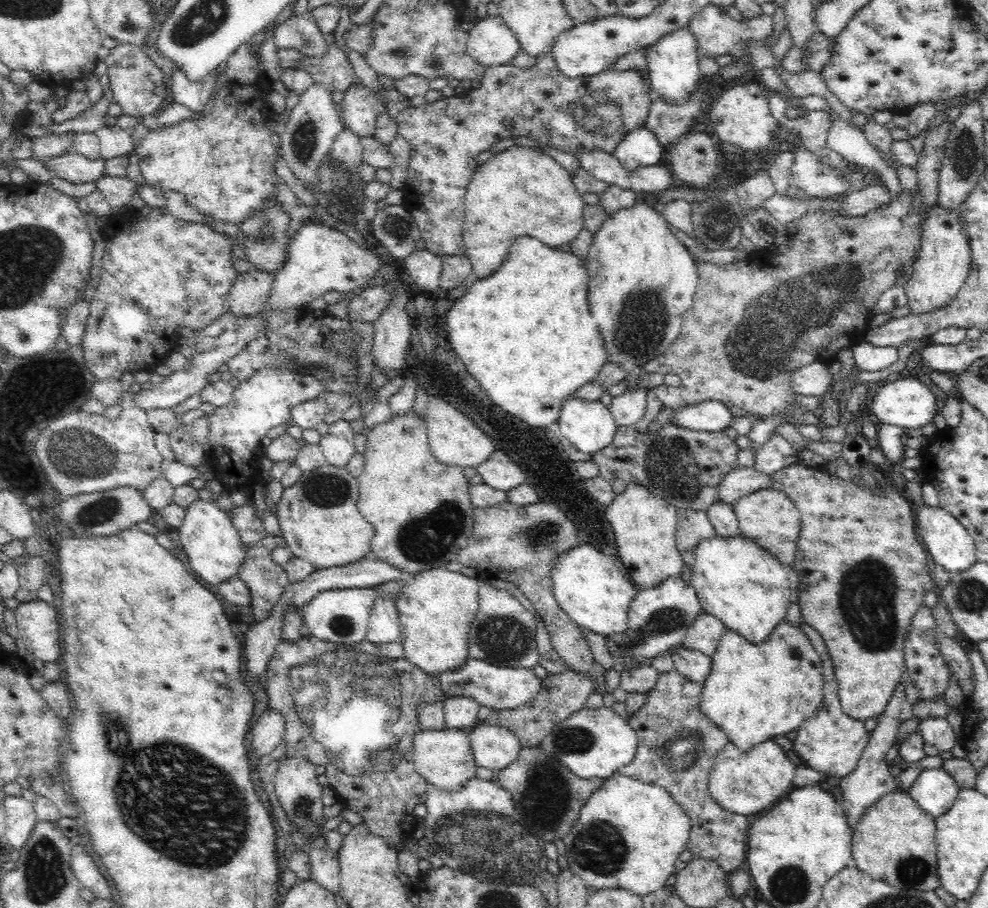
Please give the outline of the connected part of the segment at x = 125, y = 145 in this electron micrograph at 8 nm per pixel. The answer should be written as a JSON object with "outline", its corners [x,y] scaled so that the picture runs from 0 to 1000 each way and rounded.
{"outline":[[[108,138],[97,142],[99,159],[102,163],[102,174],[109,176],[123,171],[130,171],[137,165],[134,153],[134,142],[123,142],[119,138]]]}

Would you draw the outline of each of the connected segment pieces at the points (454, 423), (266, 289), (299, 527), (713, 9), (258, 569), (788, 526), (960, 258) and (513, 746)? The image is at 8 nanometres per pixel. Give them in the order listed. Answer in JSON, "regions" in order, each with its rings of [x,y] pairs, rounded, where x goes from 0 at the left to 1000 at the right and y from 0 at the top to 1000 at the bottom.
{"regions":[[[[434,438],[431,461],[434,496],[443,510],[464,512],[466,515],[476,513],[482,515],[488,511],[502,496],[498,485],[485,474],[478,463],[459,449],[451,441]]],[[[265,297],[242,301],[232,322],[233,343],[242,349],[255,348],[269,337],[277,302]]],[[[330,511],[313,521],[307,520],[302,531],[286,540],[285,548],[279,557],[282,581],[295,610],[314,618],[319,627],[345,624],[371,615],[379,590],[379,580],[363,564],[362,546],[361,526],[356,525],[349,515]]],[[[716,4],[700,18],[695,32],[703,41],[706,54],[716,59],[731,62],[739,59],[744,48],[752,45],[771,45],[779,41],[782,35],[782,20],[775,15],[761,20],[745,23],[730,11],[730,8]]],[[[271,589],[271,593],[266,593],[260,600],[255,600],[249,607],[239,632],[251,646],[252,672],[259,686],[272,680],[275,670],[285,659],[284,654],[294,644],[289,629],[273,616],[279,595],[281,593]]],[[[771,537],[749,548],[742,556],[742,564],[747,574],[749,589],[765,596],[771,605],[775,605],[779,611],[785,613],[789,621],[798,624],[804,619],[808,586],[810,586],[810,566],[796,543]]],[[[943,227],[935,256],[932,256],[932,270],[922,295],[921,306],[914,315],[919,341],[923,347],[934,347],[955,339],[974,317],[982,297],[982,272],[974,256],[974,242],[968,233],[957,233],[949,227]]],[[[491,795],[475,803],[474,809],[482,844],[492,850],[512,846],[529,823],[518,805]]]]}

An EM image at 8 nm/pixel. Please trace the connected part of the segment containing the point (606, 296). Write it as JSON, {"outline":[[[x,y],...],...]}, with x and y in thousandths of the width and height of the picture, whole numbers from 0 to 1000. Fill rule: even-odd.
{"outline":[[[644,225],[644,227],[638,229],[628,230],[620,237],[615,238],[610,243],[609,249],[600,258],[600,268],[591,290],[595,301],[595,319],[593,323],[597,324],[595,326],[595,330],[597,330],[597,344],[601,344],[601,352],[605,352],[605,361],[609,361],[609,370],[613,370],[613,400],[623,401],[631,406],[642,403],[650,404],[665,392],[668,392],[671,388],[674,388],[674,384],[688,368],[691,347],[698,339],[700,328],[704,322],[706,303],[702,286],[698,283],[698,278],[694,276],[694,271],[690,270],[687,264],[684,264],[678,258],[672,240],[668,236],[664,236],[656,225]]]}

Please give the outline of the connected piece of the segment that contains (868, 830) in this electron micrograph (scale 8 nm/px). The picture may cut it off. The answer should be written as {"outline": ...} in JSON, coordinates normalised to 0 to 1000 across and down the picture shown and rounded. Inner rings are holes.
{"outline":[[[908,871],[897,873],[877,891],[864,912],[863,953],[885,969],[897,970],[907,978],[945,981],[951,977],[946,916],[945,900],[933,893],[921,876]]]}

